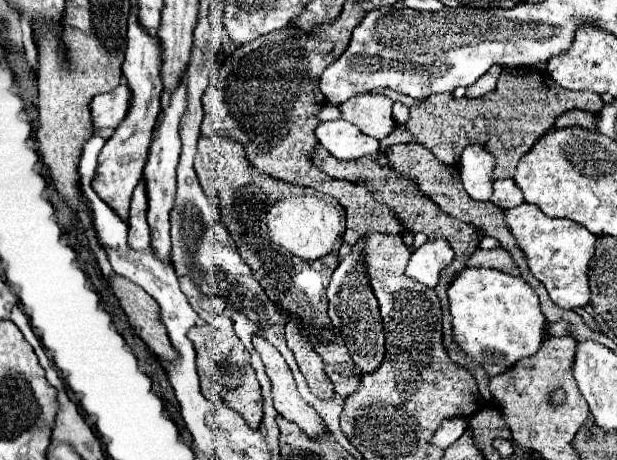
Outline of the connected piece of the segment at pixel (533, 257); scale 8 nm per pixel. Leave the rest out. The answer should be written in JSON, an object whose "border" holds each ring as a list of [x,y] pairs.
{"border":[[[519,204],[517,208],[505,210],[503,214],[507,228],[525,254],[529,270],[545,286],[549,298],[565,310],[587,306],[591,298],[587,284],[587,264],[595,252],[597,238],[573,220],[543,216],[543,212],[539,212],[539,208],[533,204]]]}

